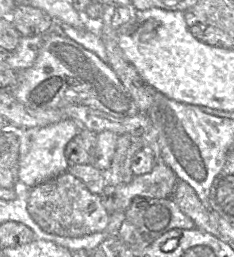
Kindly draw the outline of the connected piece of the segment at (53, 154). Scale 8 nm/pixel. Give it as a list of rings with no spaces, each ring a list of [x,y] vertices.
[[[65,118],[43,127],[22,129],[19,138],[18,177],[20,187],[34,187],[67,171],[68,163],[64,155],[67,143],[78,134],[80,127],[74,120]]]

